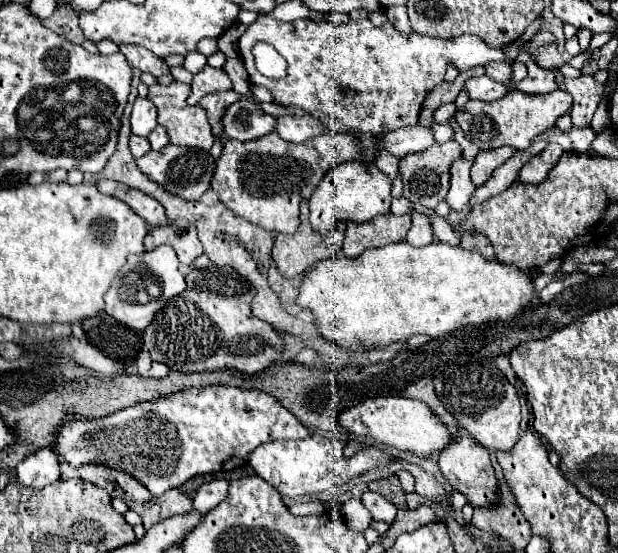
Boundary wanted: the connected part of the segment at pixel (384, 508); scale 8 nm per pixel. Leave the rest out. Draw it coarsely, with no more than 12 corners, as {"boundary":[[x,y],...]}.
{"boundary":[[366,490],[362,504],[376,520],[392,522],[396,506],[382,494]]}

